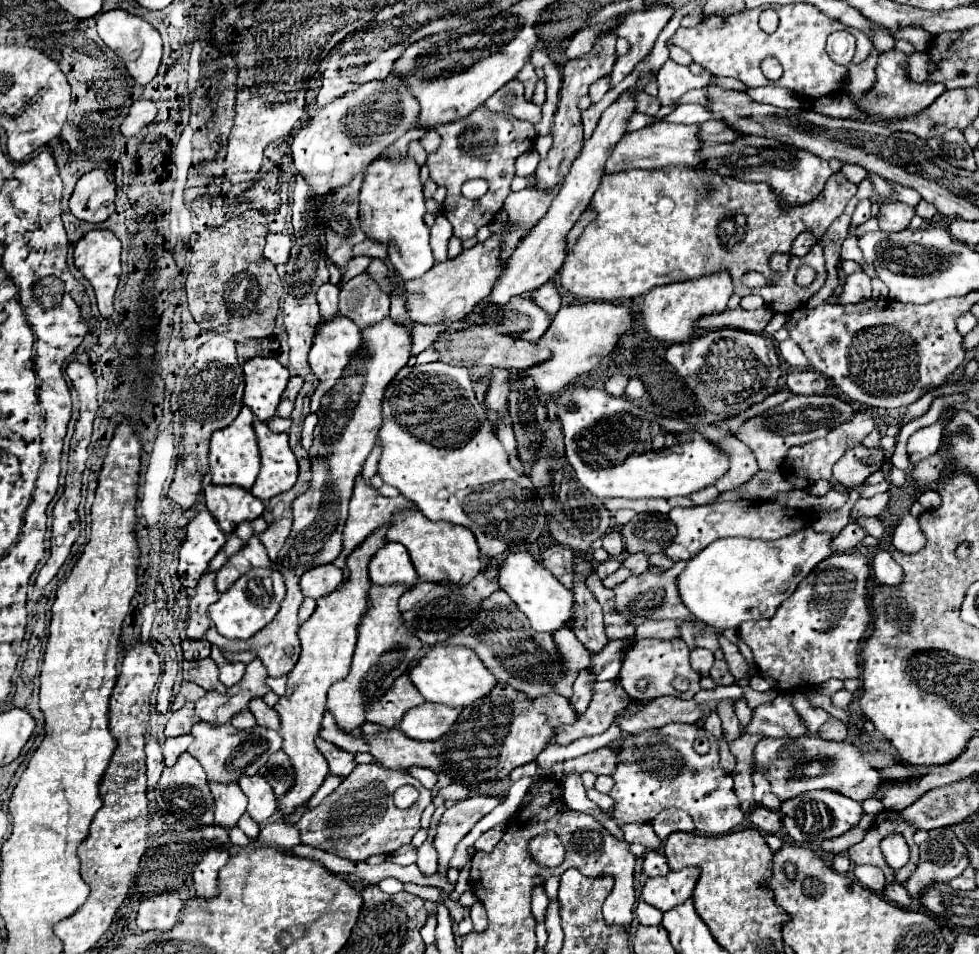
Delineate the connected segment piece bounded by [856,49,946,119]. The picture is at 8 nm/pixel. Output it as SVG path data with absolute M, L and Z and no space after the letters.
M890 49L886 53L880 53L876 69L878 69L876 87L872 87L870 93L866 93L860 101L856 101L856 105L860 105L862 111L870 111L872 115L878 115L882 119L900 119L902 115L918 115L930 103L934 103L936 97L940 97L946 91L946 87L942 83L934 83L934 81L914 83L906 71L908 69L908 55L898 49Z

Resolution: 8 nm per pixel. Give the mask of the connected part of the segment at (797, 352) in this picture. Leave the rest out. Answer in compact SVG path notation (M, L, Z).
M792 339L782 341L782 343L778 345L778 349L780 349L780 355L782 355L782 359L784 359L786 363L790 363L790 365L794 365L794 367L810 367L810 361L804 357L802 349L800 349Z

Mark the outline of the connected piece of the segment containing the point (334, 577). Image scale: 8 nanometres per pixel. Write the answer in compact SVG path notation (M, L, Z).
M330 563L330 565L320 565L306 571L306 575L302 575L300 587L304 597L318 599L336 591L340 583L342 583L342 571Z

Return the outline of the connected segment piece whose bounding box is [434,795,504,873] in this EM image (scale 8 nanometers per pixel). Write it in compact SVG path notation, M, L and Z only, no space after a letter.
M474 795L462 801L456 801L452 807L448 807L442 815L442 821L436 829L434 845L440 855L438 871L448 871L448 861L454 855L454 847L460 843L460 839L470 833L470 829L494 807L498 807L504 799L500 797L488 797L488 795Z

